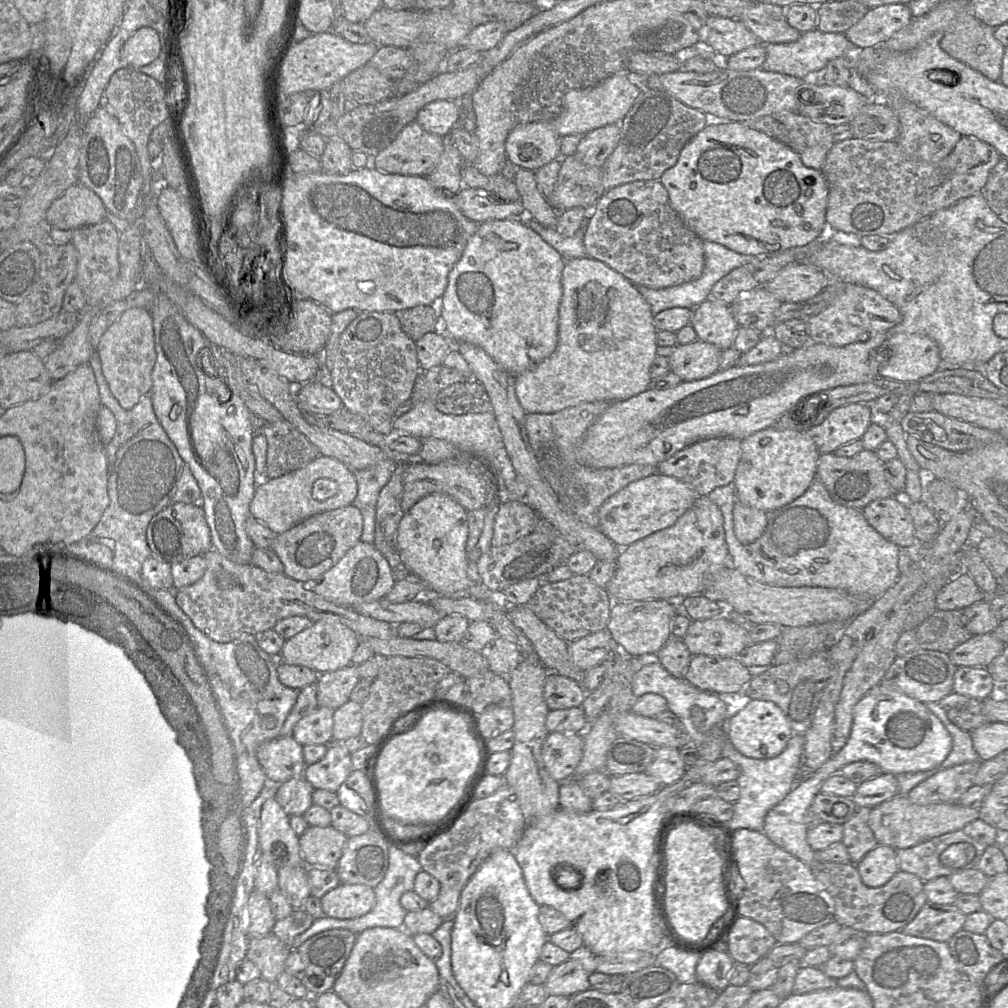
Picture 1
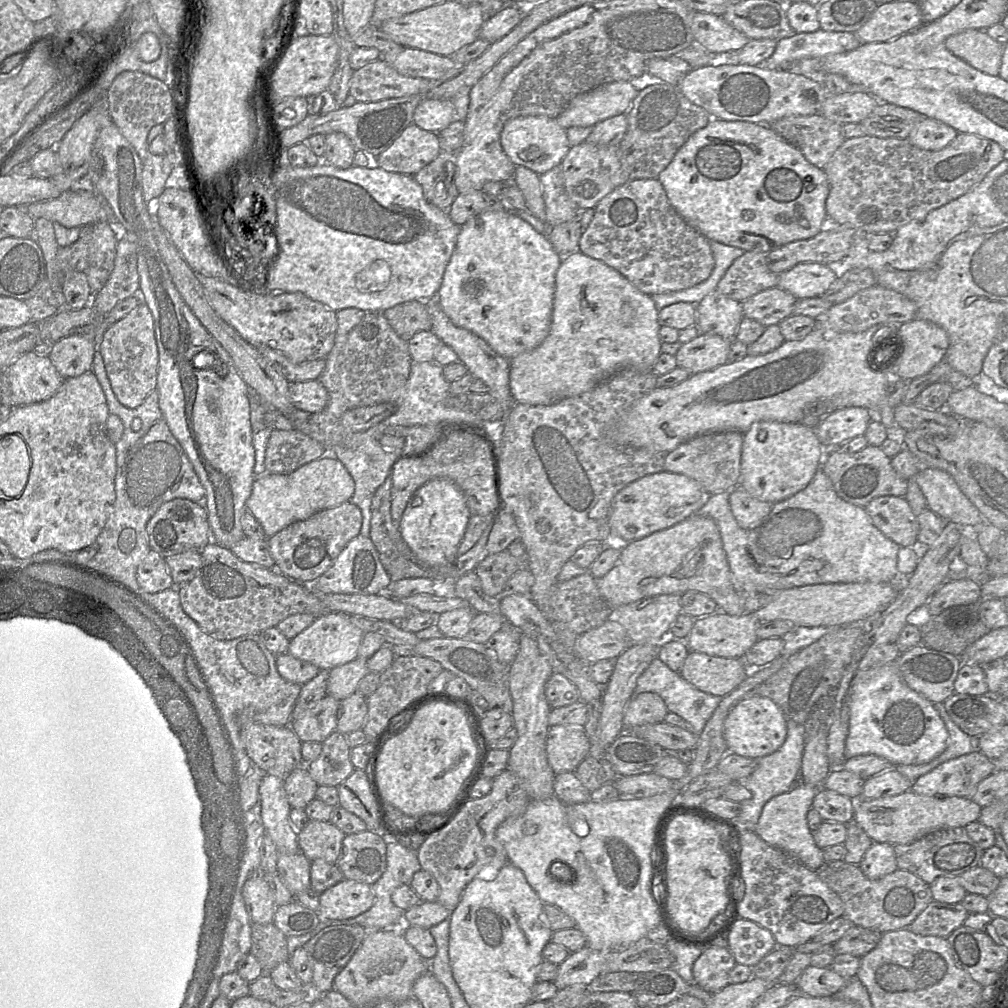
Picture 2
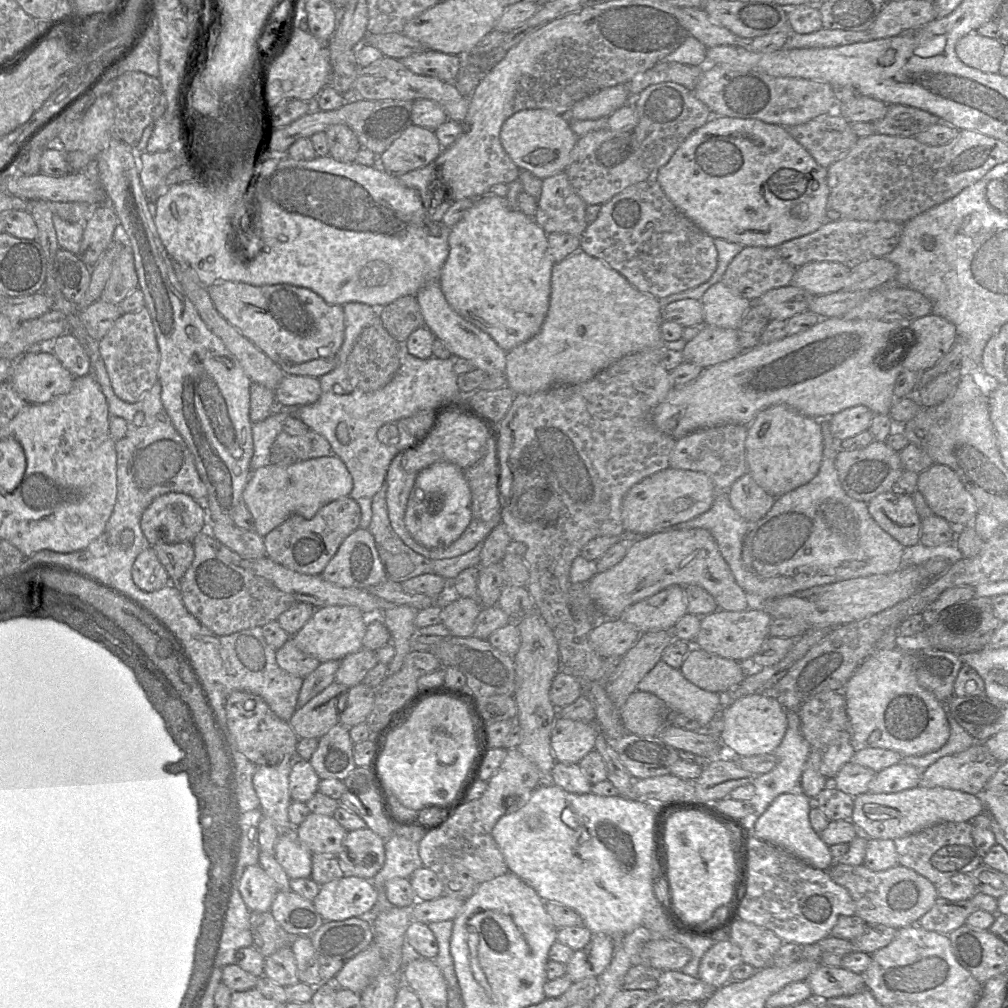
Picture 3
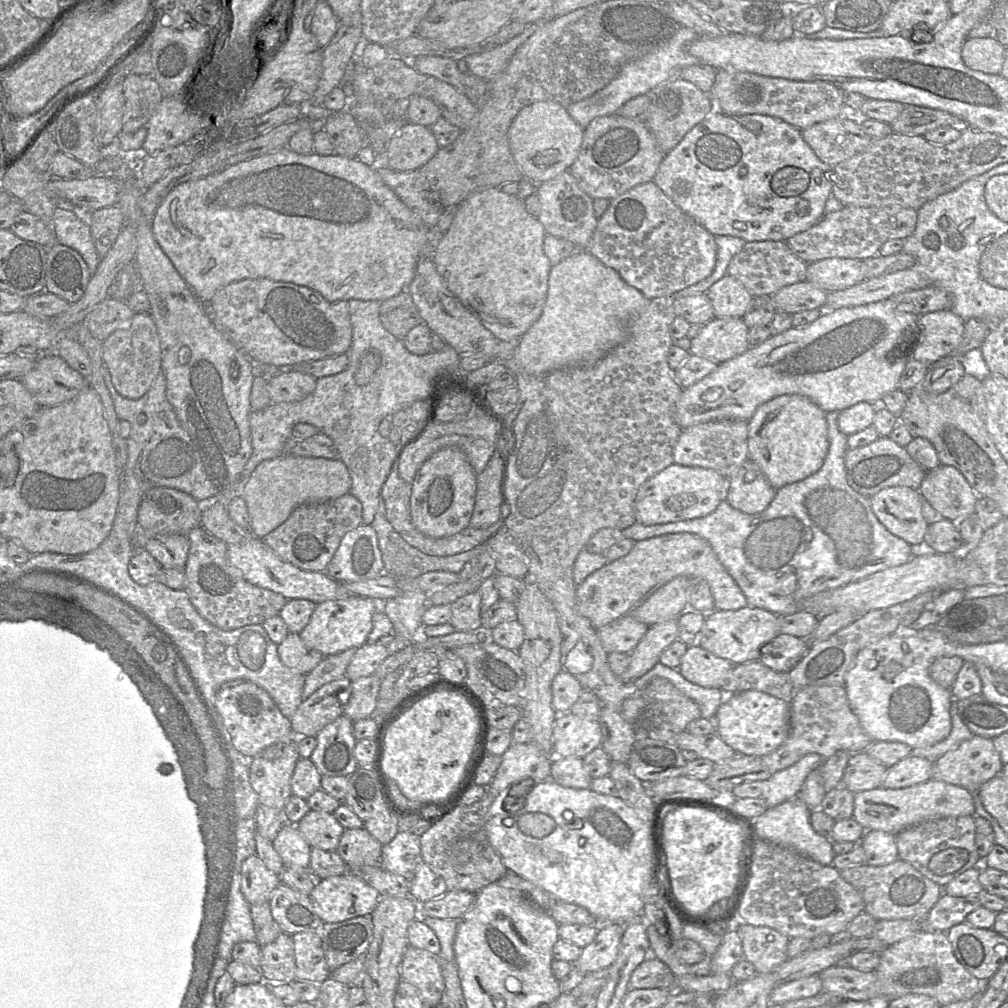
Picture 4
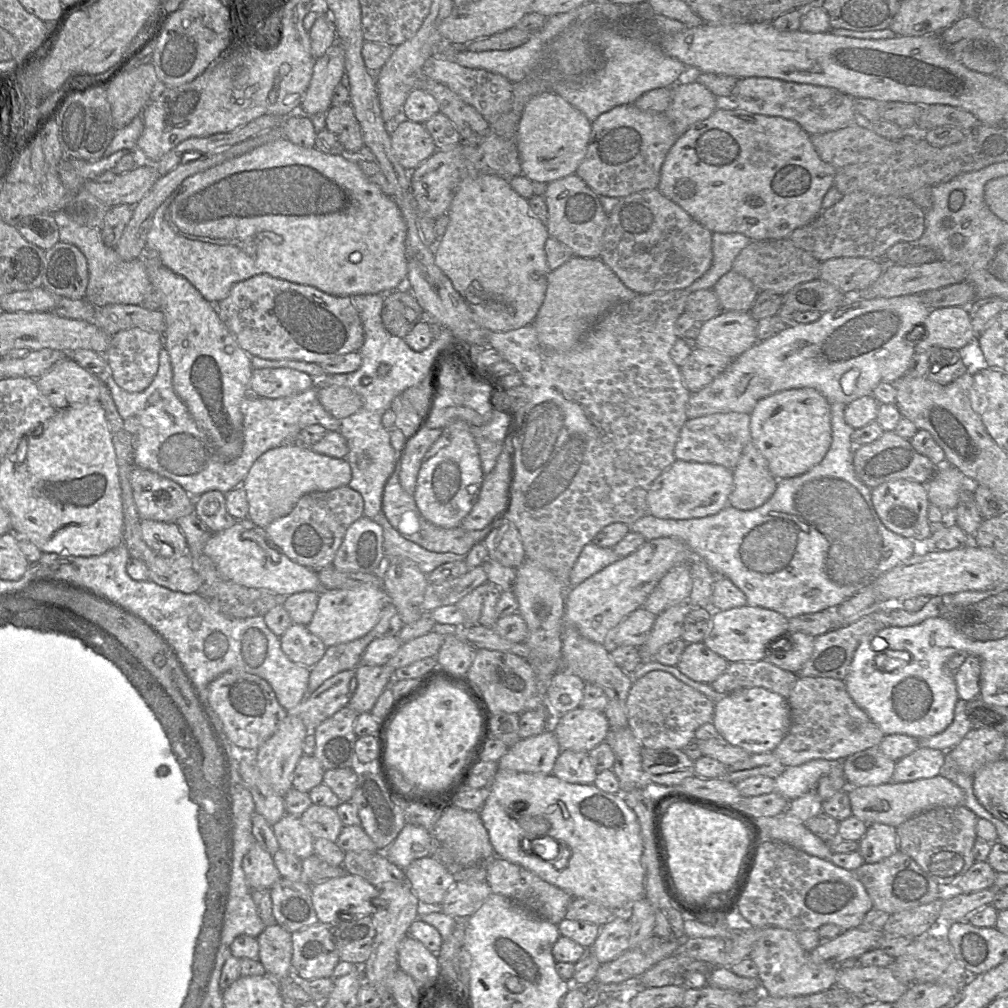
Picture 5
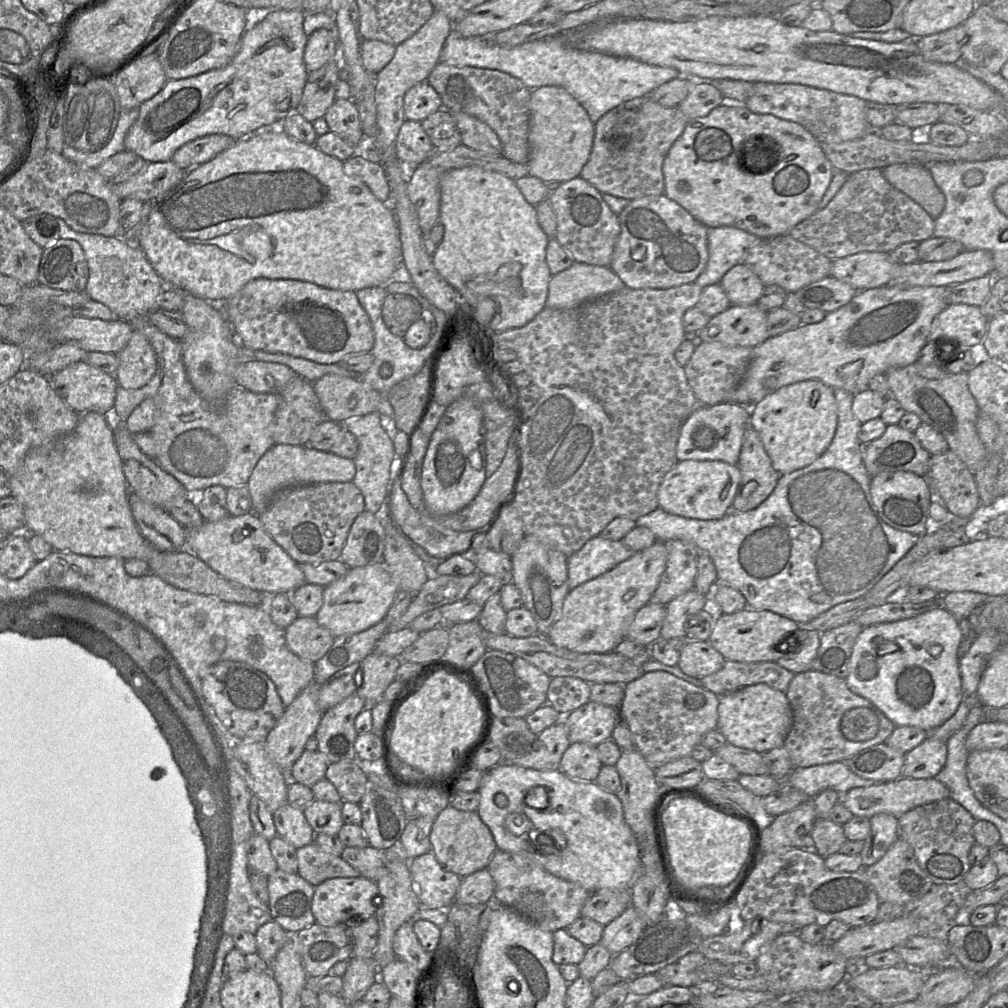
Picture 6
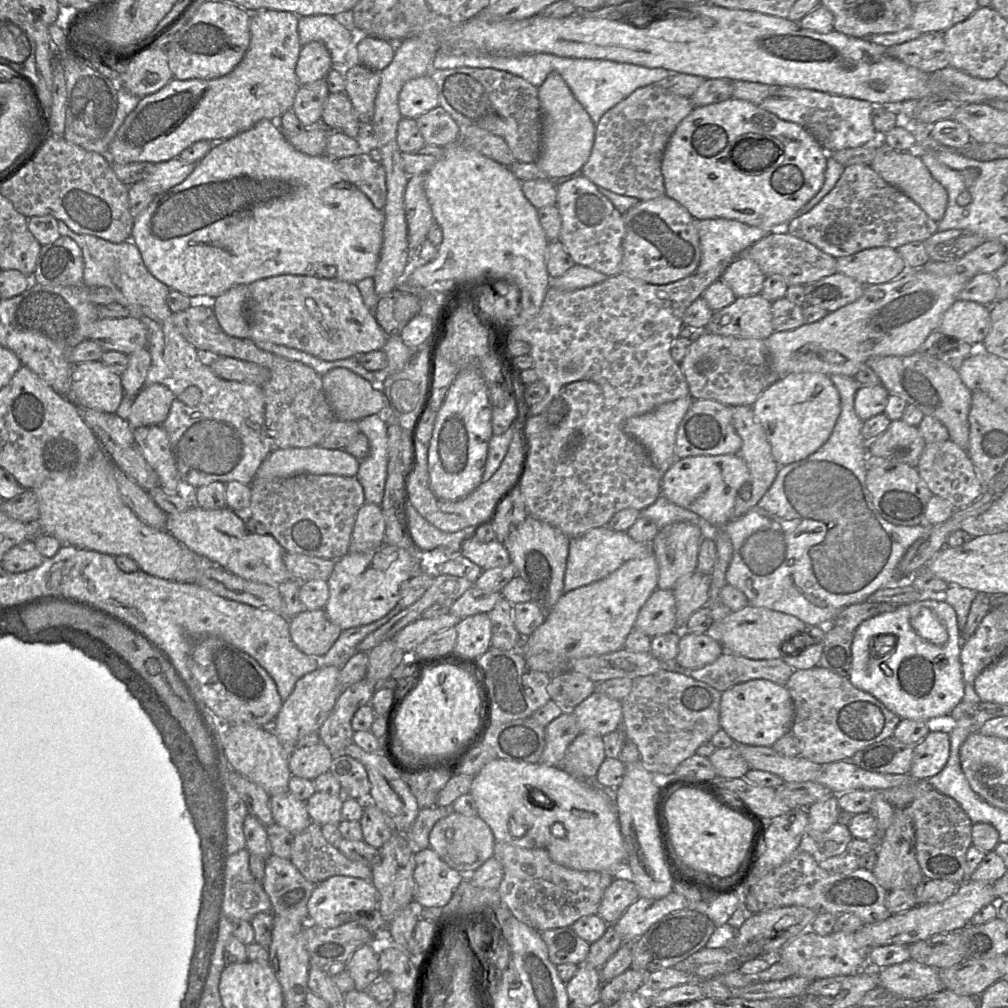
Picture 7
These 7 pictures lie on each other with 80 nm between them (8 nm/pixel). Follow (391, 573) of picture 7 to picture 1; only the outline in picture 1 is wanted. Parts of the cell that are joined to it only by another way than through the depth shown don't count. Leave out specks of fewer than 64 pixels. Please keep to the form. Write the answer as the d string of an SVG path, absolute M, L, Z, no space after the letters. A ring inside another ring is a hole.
M319 620L286 640L278 662L306 666L319 674L336 671L352 663L354 651L361 638L350 628L334 620Z

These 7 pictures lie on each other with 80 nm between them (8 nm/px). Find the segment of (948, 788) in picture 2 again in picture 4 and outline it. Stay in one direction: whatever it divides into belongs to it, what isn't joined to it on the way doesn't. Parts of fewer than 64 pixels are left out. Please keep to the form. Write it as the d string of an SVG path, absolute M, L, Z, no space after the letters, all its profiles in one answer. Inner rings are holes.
M973 735L934 762L931 779L961 786L970 792L977 792L982 784L1001 773L1003 765L993 739Z

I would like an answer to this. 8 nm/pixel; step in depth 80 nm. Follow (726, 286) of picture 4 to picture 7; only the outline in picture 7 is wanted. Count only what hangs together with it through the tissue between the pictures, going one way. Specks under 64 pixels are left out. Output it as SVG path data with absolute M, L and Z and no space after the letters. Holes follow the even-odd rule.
M741 255L726 267L720 279L740 298L760 294L766 277L753 260Z

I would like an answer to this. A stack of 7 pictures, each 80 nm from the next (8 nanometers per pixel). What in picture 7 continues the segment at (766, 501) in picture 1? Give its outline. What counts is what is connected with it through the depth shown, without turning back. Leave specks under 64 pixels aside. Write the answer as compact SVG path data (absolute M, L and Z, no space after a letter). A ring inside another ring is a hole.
M792 373L778 378L763 391L752 406L780 466L807 458L830 437L841 413L839 392L823 373Z

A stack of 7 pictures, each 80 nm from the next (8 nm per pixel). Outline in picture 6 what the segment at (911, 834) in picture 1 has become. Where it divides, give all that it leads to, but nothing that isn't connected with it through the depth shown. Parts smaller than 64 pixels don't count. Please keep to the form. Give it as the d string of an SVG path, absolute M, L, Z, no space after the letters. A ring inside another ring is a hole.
M905 778L857 787L841 794L841 801L854 816L871 818L878 813L889 813L896 817L923 804L949 798L948 788L934 778Z

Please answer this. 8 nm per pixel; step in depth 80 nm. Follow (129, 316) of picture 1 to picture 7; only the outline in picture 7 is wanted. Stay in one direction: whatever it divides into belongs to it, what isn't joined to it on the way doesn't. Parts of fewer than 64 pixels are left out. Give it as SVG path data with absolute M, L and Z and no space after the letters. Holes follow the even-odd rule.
M147 347L128 355L128 365L121 374L124 395L135 397L143 389L148 370L151 365L151 355Z

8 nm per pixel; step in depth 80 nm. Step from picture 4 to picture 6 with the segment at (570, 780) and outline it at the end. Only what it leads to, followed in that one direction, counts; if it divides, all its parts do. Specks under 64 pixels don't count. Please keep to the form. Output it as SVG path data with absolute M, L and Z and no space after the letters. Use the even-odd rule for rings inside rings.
M583 742L570 744L562 755L558 770L574 780L595 782L602 767L596 747Z

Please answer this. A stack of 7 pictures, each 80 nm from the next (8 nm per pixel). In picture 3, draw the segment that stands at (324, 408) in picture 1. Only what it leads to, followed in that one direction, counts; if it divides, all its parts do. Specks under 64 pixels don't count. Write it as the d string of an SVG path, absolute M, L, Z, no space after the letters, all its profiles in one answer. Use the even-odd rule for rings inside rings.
M285 374L274 395L278 406L304 406L319 399L321 386L318 378Z

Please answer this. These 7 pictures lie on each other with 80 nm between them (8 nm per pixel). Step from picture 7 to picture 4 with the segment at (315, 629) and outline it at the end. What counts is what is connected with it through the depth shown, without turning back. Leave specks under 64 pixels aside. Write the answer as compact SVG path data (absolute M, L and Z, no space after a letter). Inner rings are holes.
M288 633L278 645L278 655L283 664L303 674L308 674L324 658L323 654L308 647L297 633Z

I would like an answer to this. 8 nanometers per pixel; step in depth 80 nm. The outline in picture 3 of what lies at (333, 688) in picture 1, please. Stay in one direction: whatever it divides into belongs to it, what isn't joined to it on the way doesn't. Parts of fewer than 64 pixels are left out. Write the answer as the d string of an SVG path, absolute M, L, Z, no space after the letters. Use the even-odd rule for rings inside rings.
M362 648L340 660L335 682L344 684L349 688L353 687L362 683L366 674L378 663L376 651Z

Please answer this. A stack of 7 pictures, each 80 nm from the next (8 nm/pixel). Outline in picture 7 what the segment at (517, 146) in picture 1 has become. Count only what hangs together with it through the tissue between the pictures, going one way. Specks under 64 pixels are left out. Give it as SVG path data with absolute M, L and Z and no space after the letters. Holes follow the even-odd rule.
M558 72L548 74L538 88L538 96L543 112L543 130L536 164L547 175L547 179L556 183L556 180L581 173L594 145L596 125Z

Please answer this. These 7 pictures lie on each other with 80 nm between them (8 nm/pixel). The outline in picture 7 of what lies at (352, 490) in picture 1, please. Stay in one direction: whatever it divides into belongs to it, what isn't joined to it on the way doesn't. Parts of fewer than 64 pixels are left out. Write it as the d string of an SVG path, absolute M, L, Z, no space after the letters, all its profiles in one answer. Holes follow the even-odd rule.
M275 448L262 461L255 477L265 480L287 478L299 474L338 475L353 477L360 461L344 449Z

